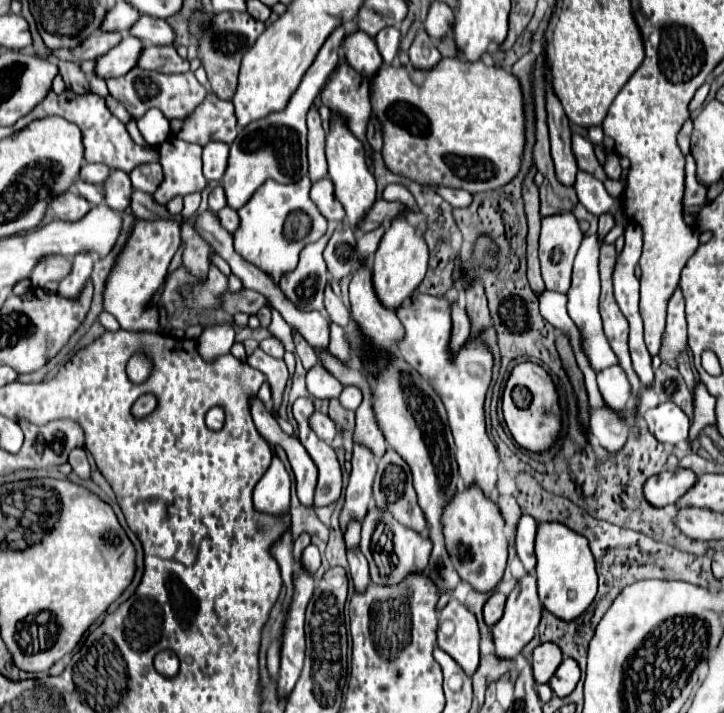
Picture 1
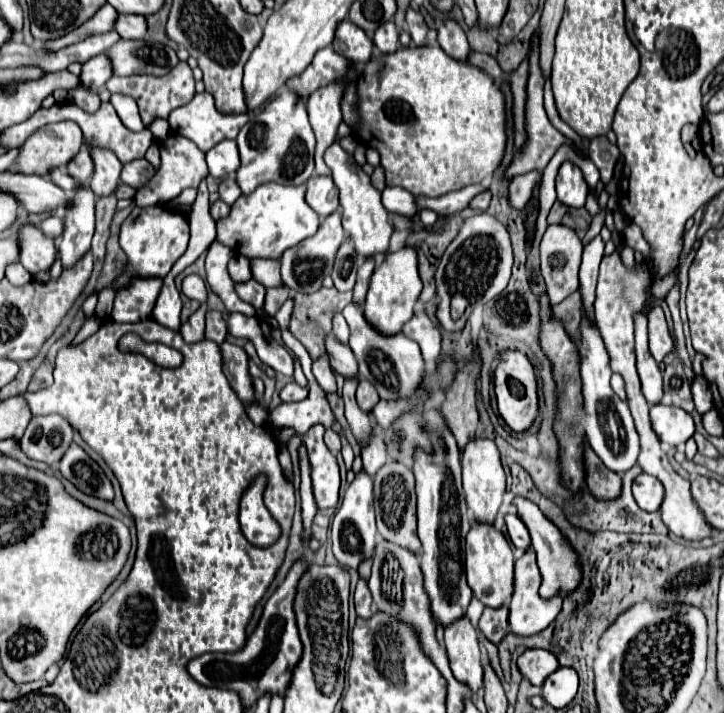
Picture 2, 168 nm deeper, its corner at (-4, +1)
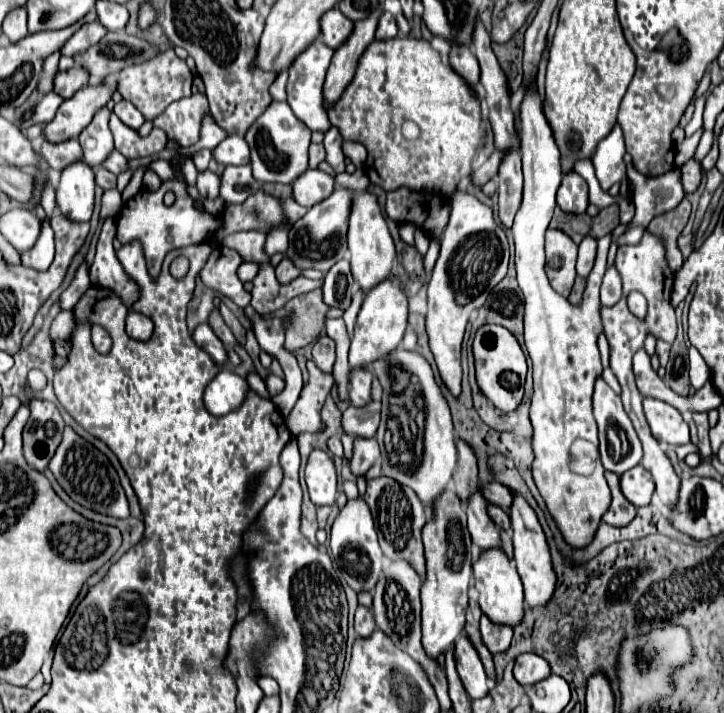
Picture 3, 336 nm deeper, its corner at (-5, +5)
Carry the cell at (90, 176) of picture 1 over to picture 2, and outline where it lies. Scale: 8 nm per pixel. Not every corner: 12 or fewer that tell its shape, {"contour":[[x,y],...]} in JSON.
{"contour":[[87,147],[67,165],[67,173],[83,185],[93,177]]}

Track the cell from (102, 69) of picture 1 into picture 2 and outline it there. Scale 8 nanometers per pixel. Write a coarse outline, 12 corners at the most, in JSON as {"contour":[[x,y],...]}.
{"contour":[[109,55],[83,63],[81,81],[99,91],[113,77]]}

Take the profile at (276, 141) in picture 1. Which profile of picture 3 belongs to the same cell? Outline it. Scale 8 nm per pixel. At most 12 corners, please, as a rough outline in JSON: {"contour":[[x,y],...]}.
{"contour":[[272,101],[244,137],[260,183],[308,169],[310,129]]}

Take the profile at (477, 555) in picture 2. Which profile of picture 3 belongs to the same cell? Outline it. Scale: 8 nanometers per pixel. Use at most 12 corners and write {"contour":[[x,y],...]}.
{"contour":[[502,549],[474,563],[482,613],[516,627],[524,615],[520,575]]}

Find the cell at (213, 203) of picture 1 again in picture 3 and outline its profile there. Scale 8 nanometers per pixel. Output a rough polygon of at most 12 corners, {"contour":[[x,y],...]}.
{"contour":[[226,165],[220,199],[244,203],[260,183],[250,165]]}

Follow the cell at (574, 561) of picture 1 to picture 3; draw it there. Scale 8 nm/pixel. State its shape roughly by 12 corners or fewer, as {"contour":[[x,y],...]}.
{"contour":[[498,481],[480,485],[488,503],[508,511],[512,493]]}

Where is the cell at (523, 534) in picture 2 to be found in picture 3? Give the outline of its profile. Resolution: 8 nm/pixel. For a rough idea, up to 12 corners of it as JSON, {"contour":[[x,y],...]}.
{"contour":[[488,505],[488,515],[496,527],[508,531],[510,517],[498,505]]}

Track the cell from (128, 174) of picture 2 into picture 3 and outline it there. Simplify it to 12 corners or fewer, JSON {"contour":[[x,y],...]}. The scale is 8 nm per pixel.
{"contour":[[112,151],[102,167],[114,175],[128,169],[126,157]]}

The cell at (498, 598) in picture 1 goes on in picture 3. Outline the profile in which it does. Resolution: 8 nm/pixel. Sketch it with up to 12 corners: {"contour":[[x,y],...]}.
{"contour":[[480,619],[484,645],[492,655],[510,647],[512,629]]}

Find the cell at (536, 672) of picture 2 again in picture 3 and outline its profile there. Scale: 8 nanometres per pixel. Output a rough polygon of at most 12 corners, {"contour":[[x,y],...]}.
{"contour":[[522,653],[514,663],[514,679],[534,685],[550,675],[546,659]]}

